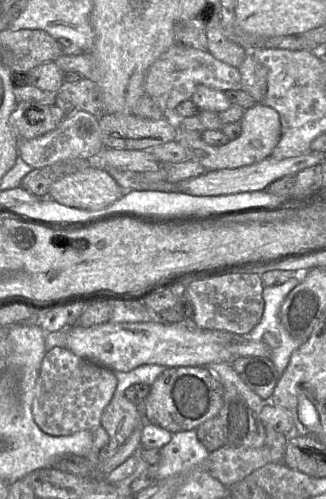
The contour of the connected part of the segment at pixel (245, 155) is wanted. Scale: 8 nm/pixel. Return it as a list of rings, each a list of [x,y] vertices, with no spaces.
[[[257,103],[245,110],[240,123],[240,136],[219,147],[206,144],[201,139],[201,133],[185,130],[177,125],[175,140],[186,149],[189,160],[197,161],[206,171],[236,169],[257,163],[269,157],[278,145],[281,137],[281,121],[278,112],[263,103]]]

